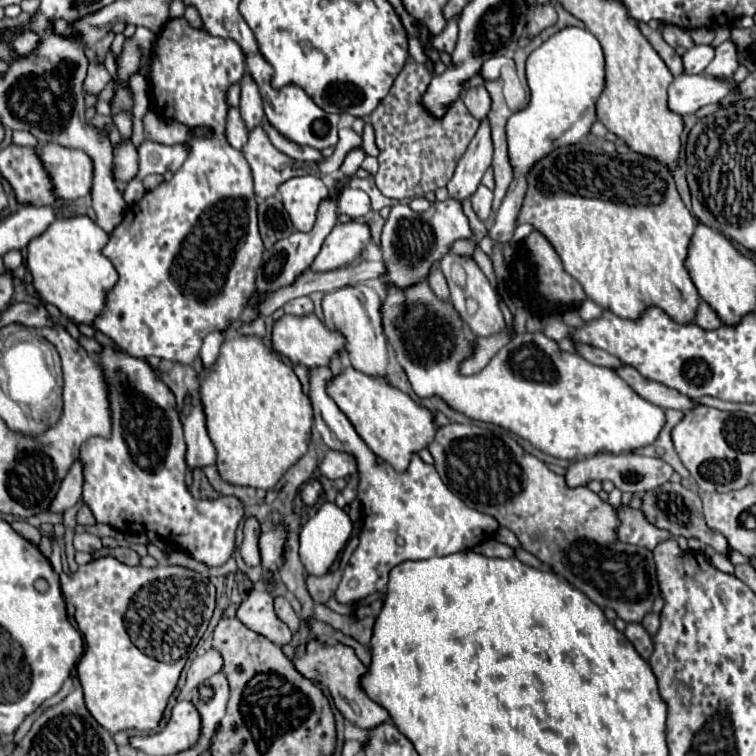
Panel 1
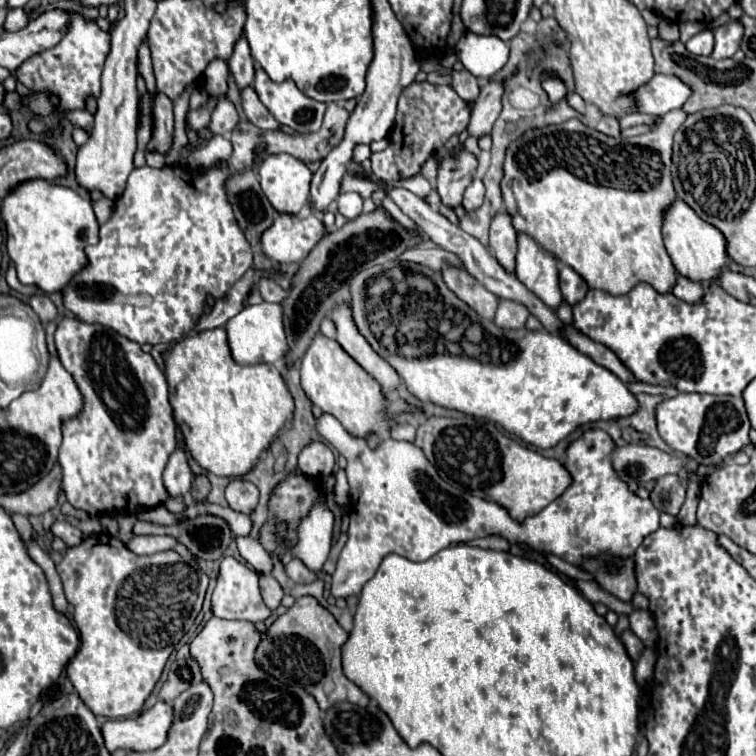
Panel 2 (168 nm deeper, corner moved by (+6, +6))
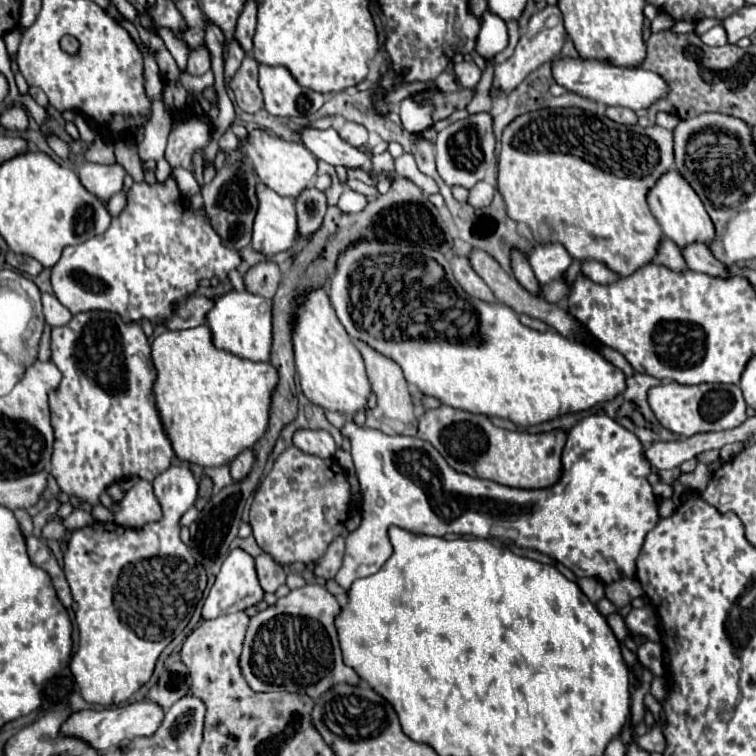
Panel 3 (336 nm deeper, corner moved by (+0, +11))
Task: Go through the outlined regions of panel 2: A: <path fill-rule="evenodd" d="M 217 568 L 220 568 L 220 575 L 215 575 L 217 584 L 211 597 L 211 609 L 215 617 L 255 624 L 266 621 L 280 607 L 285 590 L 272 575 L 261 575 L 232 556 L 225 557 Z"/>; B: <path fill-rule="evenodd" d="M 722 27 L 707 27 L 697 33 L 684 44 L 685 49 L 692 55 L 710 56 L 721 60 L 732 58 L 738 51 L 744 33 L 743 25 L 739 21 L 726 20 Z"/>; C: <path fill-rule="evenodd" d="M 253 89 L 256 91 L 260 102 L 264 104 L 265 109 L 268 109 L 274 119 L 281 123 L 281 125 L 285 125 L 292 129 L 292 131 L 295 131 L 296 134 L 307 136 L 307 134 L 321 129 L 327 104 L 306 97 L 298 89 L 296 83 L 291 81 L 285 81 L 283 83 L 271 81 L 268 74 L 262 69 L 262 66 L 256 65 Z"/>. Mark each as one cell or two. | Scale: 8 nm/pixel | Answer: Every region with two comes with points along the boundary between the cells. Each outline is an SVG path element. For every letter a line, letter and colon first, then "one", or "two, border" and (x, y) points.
A: two, border (259, 574), (260, 596), (263, 602), (273, 611)
B: two, border (713, 29), (714, 43), (710, 55)
C: one

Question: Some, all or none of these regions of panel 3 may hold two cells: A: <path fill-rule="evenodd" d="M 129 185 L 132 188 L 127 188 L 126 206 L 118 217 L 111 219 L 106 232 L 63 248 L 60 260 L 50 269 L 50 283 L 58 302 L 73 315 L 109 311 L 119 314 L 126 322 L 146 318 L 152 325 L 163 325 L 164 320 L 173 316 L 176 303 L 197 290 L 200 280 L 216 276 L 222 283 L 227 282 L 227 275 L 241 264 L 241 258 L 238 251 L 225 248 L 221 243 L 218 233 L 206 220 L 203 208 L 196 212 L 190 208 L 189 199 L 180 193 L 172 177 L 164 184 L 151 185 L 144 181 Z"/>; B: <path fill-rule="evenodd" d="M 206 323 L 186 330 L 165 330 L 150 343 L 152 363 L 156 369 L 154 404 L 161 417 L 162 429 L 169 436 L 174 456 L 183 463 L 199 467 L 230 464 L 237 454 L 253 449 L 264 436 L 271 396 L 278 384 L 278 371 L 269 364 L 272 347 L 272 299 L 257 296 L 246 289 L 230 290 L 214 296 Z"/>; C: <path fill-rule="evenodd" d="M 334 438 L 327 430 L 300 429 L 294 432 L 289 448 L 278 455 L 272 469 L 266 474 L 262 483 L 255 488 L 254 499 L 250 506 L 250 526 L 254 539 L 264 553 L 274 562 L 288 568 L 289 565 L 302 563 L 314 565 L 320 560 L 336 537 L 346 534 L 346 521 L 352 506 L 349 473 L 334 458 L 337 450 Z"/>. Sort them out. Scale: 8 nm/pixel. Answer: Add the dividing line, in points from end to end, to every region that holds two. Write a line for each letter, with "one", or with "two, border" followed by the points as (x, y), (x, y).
A: one
B: two, border (206, 325), (212, 342), (216, 347), (253, 361), (268, 362)
C: two, border (292, 445), (296, 445), (304, 451), (321, 457), (333, 457)

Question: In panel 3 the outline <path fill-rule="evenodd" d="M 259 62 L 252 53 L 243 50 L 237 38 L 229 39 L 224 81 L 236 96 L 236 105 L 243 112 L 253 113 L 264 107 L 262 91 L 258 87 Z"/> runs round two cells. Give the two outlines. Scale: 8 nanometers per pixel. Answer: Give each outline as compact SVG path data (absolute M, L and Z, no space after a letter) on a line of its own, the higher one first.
M232 37L229 39L227 61L225 61L224 68L224 81L227 84L230 80L232 80L232 76L234 76L234 73L238 70L238 67L242 63L242 60L246 54L247 52L243 50L242 45L238 43L237 38Z
M247 53L229 81L228 87L236 96L236 105L243 112L253 113L264 107L262 91L258 87L259 62Z

